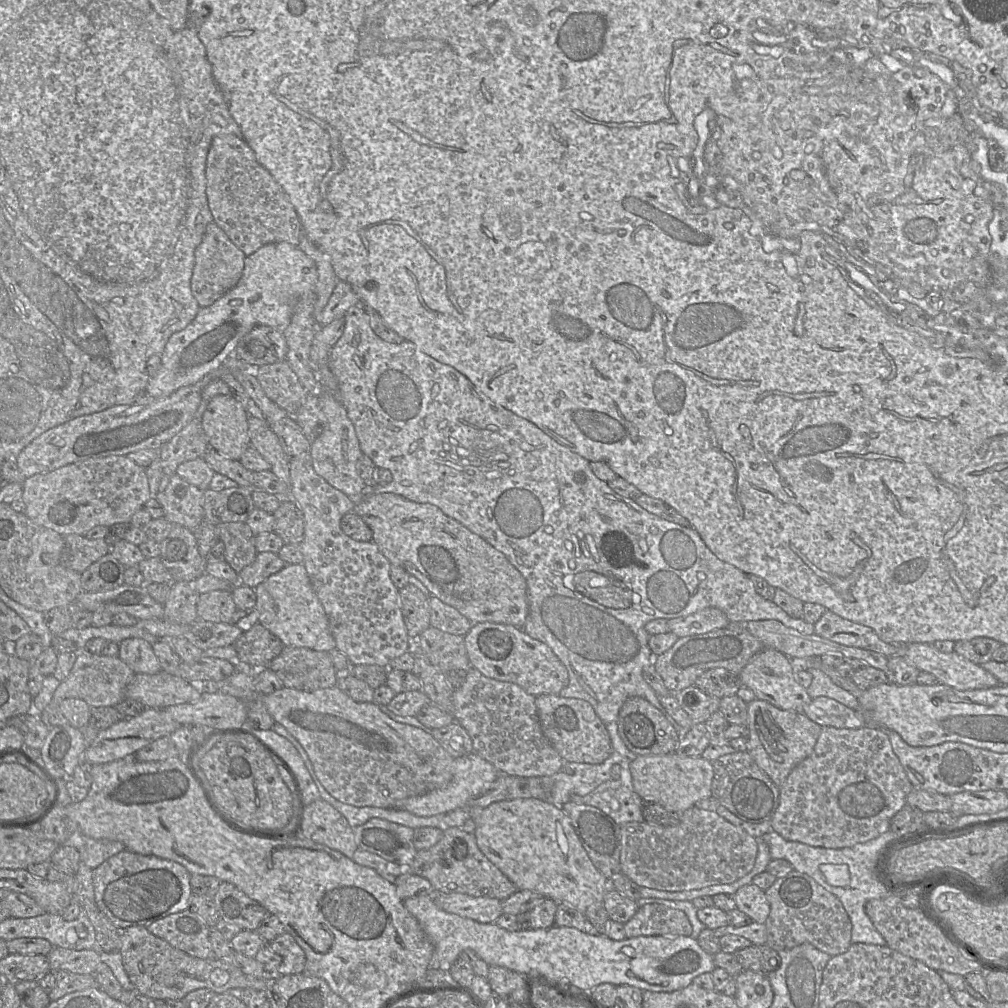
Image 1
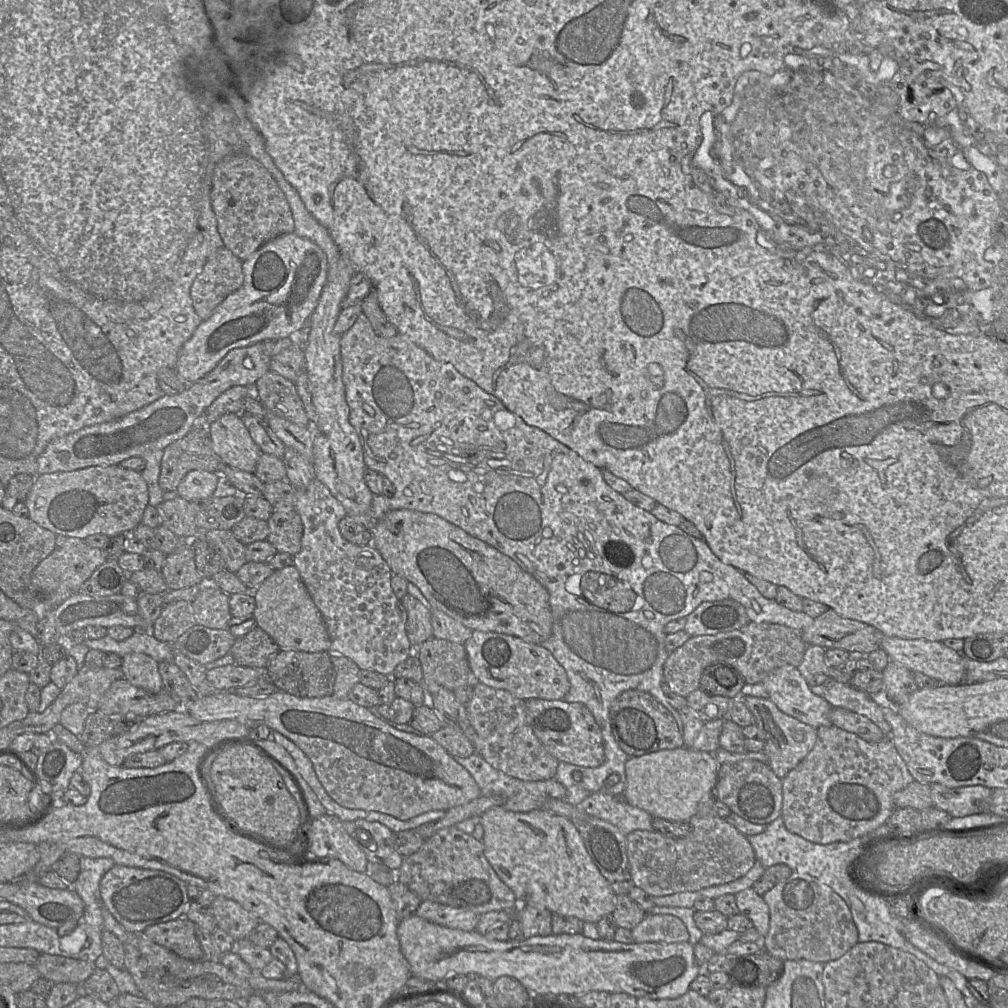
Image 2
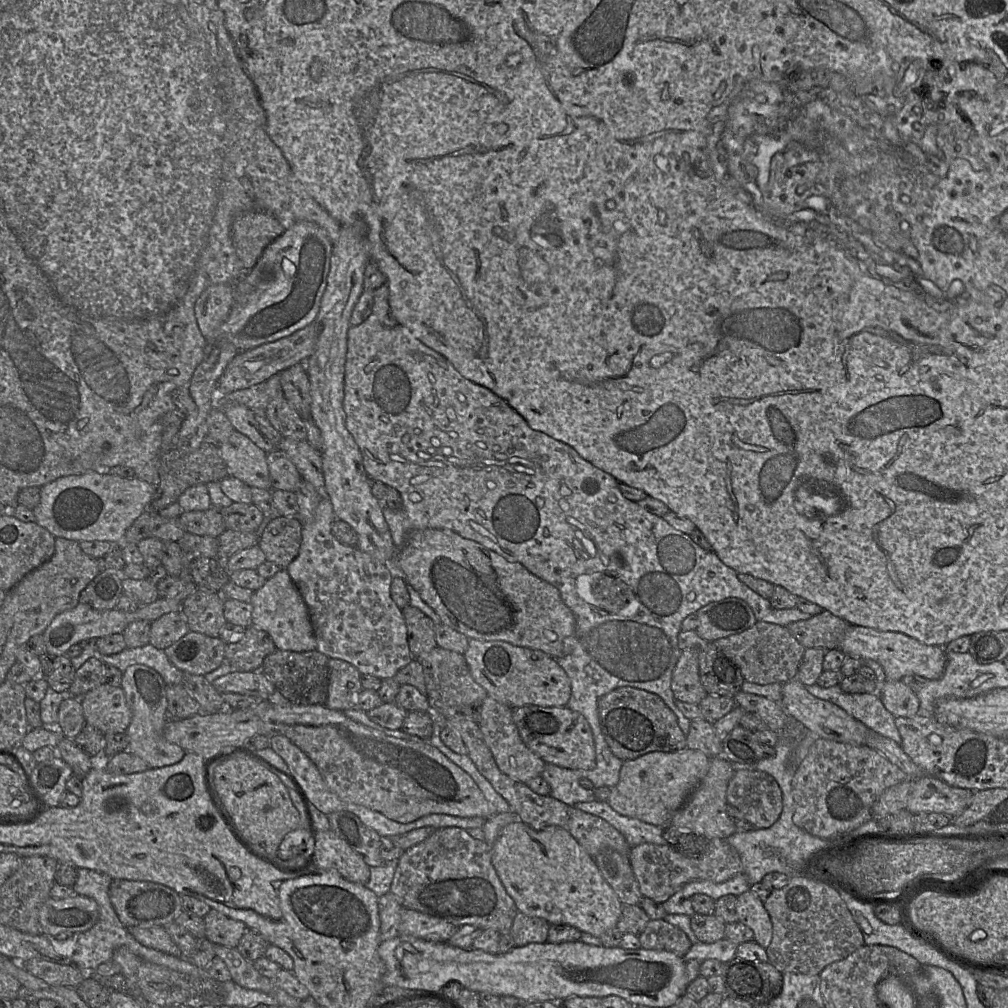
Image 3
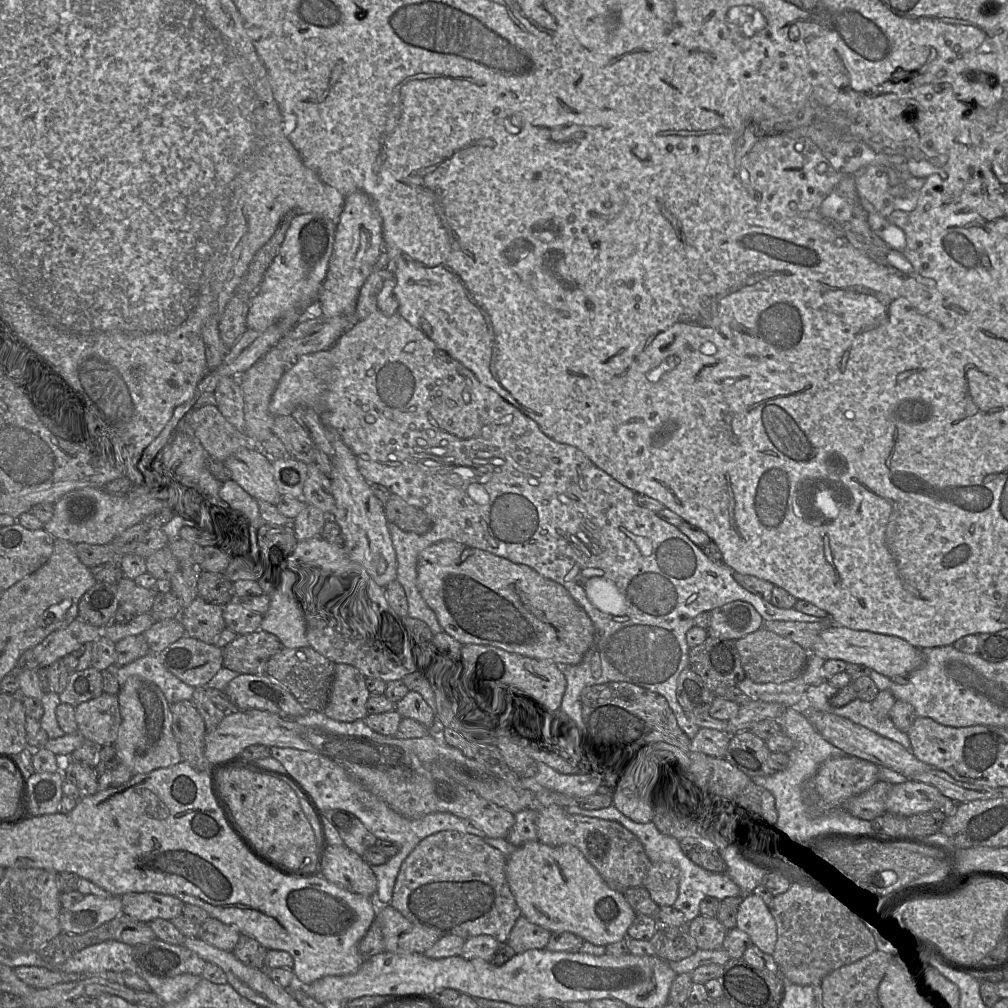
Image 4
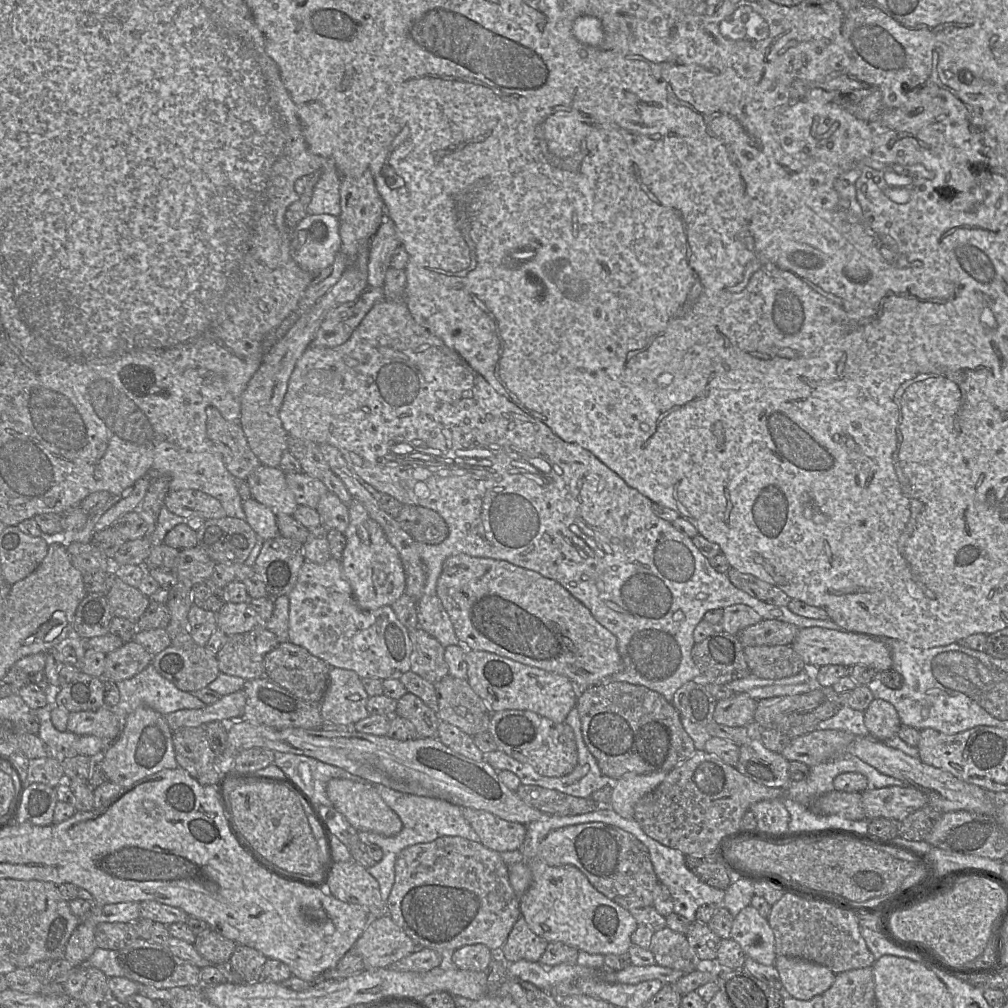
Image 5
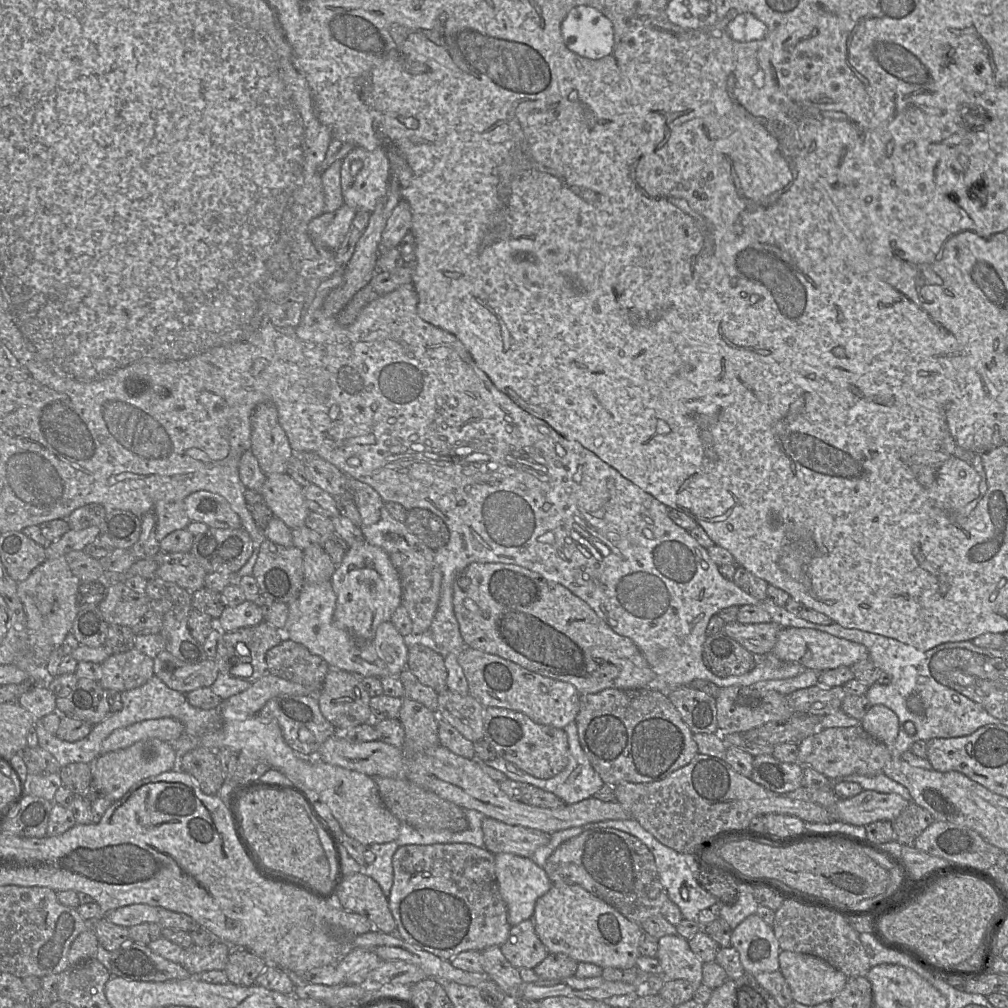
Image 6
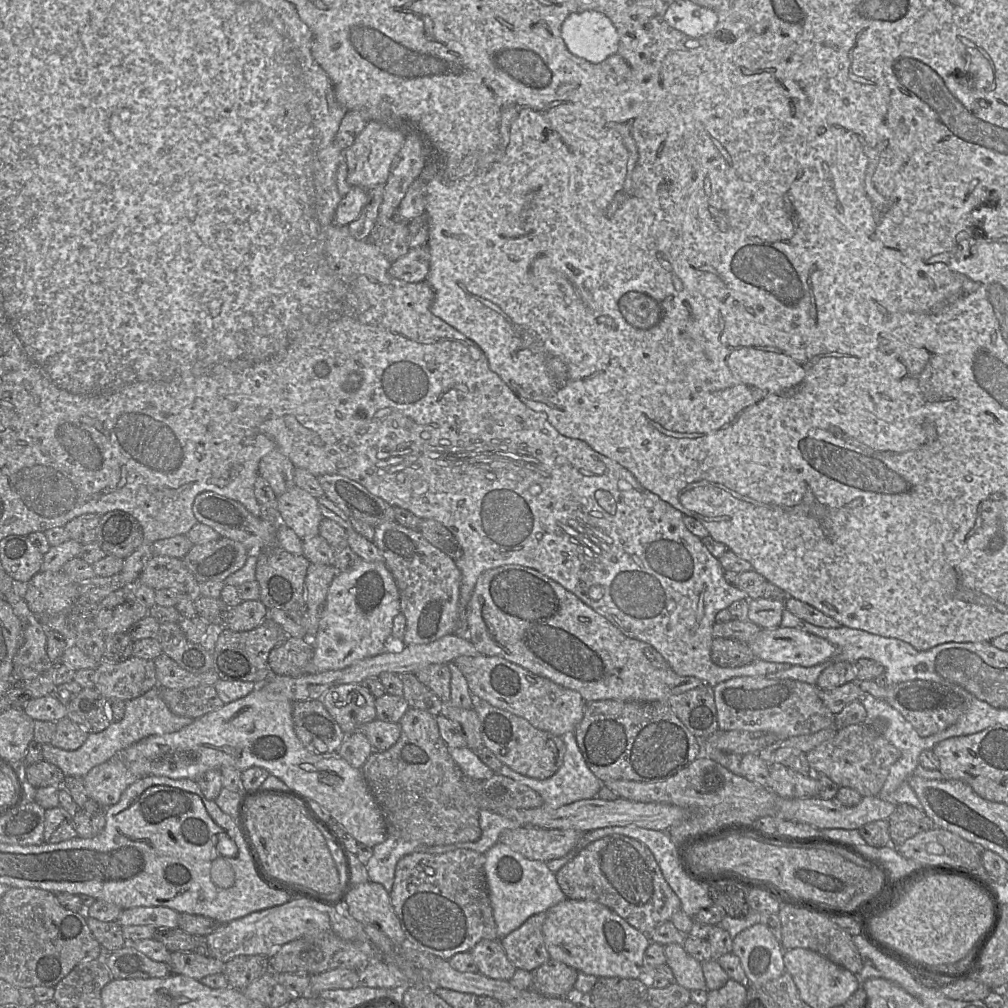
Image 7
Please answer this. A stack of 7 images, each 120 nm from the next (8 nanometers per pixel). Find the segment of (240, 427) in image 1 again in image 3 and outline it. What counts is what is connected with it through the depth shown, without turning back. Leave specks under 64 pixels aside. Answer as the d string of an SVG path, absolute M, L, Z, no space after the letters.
M235 430L218 448L230 476L249 487L272 490L267 453L248 437Z

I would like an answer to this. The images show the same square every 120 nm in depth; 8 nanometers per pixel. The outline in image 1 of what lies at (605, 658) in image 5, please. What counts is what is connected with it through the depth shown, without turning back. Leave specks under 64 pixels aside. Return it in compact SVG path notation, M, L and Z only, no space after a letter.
M370 489L359 499L353 512L373 531L373 542L393 565L404 568L418 578L431 595L456 608L471 623L494 622L522 628L529 613L527 584L521 573L503 553L471 532L457 520L429 503L417 503L403 496Z

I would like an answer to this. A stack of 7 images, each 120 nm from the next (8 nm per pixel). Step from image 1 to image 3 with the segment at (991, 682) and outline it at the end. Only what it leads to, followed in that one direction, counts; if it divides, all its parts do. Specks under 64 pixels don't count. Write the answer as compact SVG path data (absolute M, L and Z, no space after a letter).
M861 625L848 627L839 649L848 657L877 661L882 666L887 681L898 681L907 675L935 680L943 675L947 662L945 647L925 644L903 632L878 630Z

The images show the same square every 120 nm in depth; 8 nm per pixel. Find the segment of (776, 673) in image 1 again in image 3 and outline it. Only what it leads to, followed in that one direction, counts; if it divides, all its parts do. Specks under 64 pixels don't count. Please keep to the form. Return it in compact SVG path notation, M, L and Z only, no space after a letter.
M796 678L782 684L781 705L790 717L802 723L819 738L861 746L865 745L868 731L872 731L839 706L812 696Z

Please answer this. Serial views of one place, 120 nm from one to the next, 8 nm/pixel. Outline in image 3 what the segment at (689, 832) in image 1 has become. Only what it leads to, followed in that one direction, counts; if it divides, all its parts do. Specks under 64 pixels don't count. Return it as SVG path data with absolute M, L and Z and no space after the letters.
M726 839L709 840L703 854L690 858L677 852L670 845L643 843L631 848L630 864L639 883L643 897L663 903L679 891L685 884L695 880L724 882L738 873L743 873L743 865L736 849Z

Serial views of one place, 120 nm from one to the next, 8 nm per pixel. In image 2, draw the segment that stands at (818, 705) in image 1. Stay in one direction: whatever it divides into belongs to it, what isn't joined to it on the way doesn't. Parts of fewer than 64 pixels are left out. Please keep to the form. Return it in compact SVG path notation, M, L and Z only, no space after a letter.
M833 707L830 720L832 725L847 732L854 733L870 743L879 742L884 737L882 730L866 716L845 708Z

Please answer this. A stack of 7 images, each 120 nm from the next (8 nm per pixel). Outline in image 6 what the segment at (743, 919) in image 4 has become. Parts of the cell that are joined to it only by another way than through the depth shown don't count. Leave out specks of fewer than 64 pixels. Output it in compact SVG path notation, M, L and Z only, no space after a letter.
M757 913L746 917L732 930L731 945L738 951L749 974L779 970L780 946L772 926Z

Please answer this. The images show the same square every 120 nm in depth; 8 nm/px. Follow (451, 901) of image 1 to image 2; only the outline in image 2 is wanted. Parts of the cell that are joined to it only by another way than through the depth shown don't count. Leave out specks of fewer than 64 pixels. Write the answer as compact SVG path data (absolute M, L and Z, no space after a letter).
M423 901L415 914L429 922L464 931L475 930L480 915L467 909Z

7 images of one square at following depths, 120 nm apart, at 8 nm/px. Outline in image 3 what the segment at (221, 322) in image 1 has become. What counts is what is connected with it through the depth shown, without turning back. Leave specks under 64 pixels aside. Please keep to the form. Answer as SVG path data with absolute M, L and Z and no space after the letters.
M299 221L287 228L262 252L255 265L236 283L234 303L220 328L220 340L228 340L239 351L279 340L315 322L326 287L333 243L326 230L309 221Z

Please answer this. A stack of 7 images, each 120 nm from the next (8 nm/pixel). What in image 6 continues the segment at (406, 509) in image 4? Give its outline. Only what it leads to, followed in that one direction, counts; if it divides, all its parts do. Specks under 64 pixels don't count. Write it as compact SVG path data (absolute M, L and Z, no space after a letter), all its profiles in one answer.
M427 509L408 510L404 524L412 534L433 550L445 546L449 541L450 534L444 521Z

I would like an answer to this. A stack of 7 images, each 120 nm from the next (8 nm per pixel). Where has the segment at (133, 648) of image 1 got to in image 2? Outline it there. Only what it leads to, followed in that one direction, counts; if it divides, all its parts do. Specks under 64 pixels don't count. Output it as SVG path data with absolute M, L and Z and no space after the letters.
M131 653L122 657L121 671L132 685L152 694L163 690L163 681L158 670L158 662L143 653Z

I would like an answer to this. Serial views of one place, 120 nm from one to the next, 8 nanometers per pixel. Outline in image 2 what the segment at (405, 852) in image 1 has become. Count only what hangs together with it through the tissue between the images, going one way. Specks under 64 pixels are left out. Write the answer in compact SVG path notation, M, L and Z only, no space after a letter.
M364 819L343 821L343 827L359 848L365 853L368 862L382 864L391 871L397 871L404 857L393 847L393 834L380 822Z

